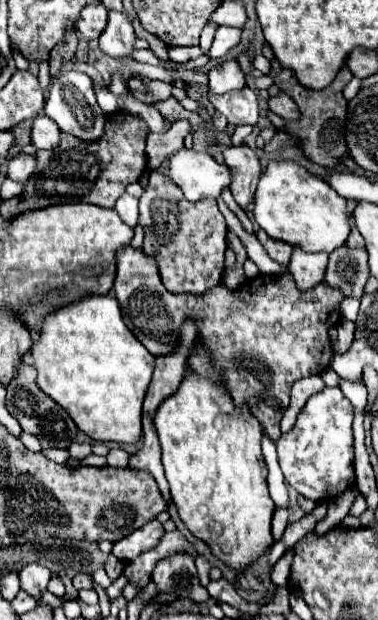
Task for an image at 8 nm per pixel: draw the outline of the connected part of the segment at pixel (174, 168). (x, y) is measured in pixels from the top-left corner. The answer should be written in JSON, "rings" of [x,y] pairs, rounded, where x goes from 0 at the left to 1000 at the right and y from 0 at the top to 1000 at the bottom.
{"rings":[[[474,240],[447,253],[447,285],[489,311],[495,324],[579,318],[606,302],[601,266],[574,263],[553,247],[516,240]]]}

